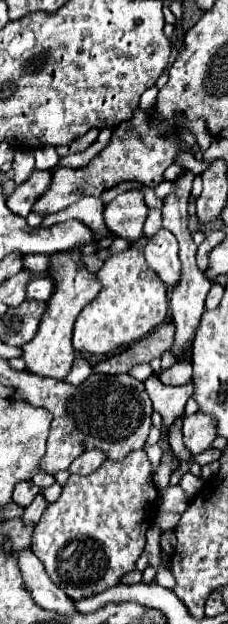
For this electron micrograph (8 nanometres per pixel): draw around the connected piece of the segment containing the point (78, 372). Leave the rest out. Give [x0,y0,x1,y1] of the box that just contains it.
[64,352,92,386]

